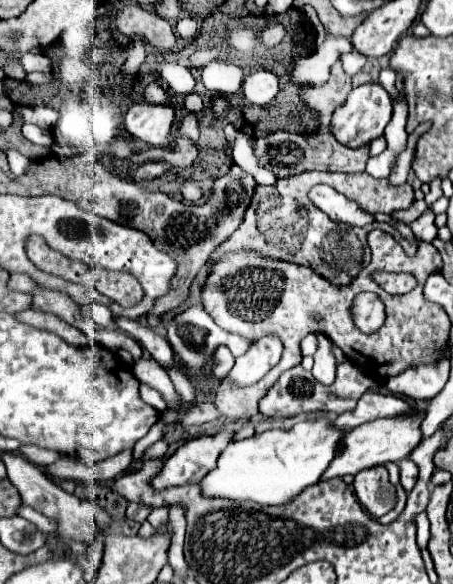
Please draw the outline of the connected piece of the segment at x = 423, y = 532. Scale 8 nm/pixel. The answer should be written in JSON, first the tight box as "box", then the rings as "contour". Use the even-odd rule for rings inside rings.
{"box":[415,513,429,549],"contour":[[[417,513],[415,523],[417,523],[417,543],[425,549],[429,541],[429,519],[425,513]]]}

